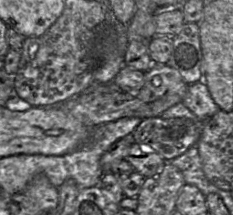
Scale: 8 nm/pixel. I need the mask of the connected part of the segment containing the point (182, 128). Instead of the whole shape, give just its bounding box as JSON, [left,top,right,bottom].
[132,118,204,162]

